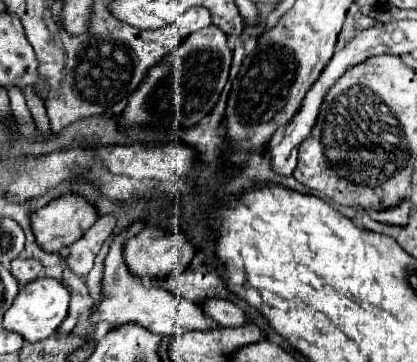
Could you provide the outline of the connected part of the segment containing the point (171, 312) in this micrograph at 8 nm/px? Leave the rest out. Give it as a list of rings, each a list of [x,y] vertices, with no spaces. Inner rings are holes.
[[[127,228],[121,230],[119,236],[113,238],[111,250],[105,258],[105,276],[103,276],[103,298],[97,302],[97,310],[91,316],[91,324],[95,326],[101,320],[107,320],[111,328],[125,324],[125,322],[135,322],[155,334],[161,336],[175,336],[185,330],[213,330],[217,326],[215,320],[207,318],[197,302],[189,302],[185,298],[177,298],[165,290],[159,288],[147,288],[141,284],[131,270],[127,270],[127,264],[123,262],[123,246],[127,240]]]

